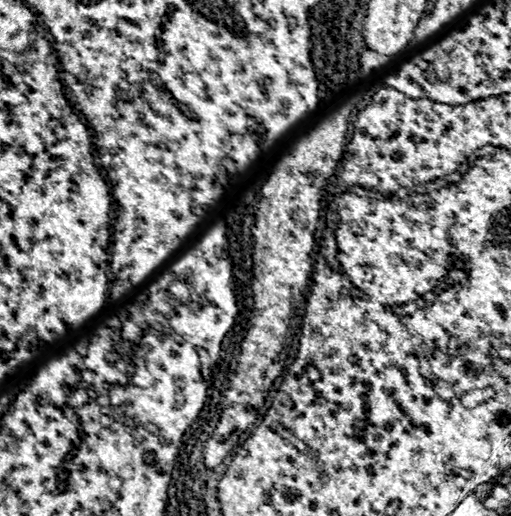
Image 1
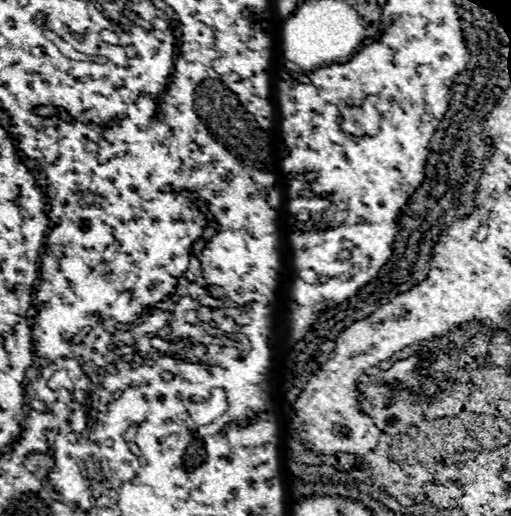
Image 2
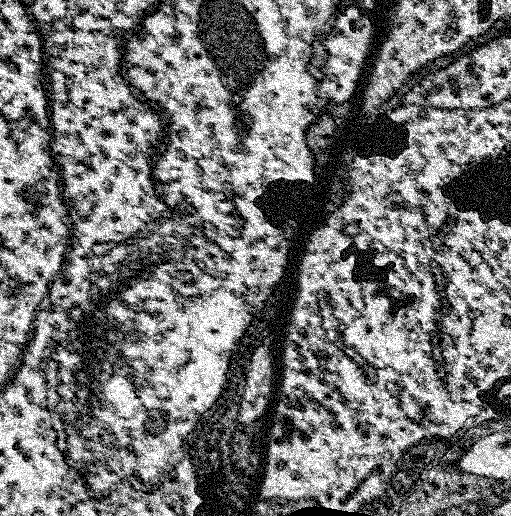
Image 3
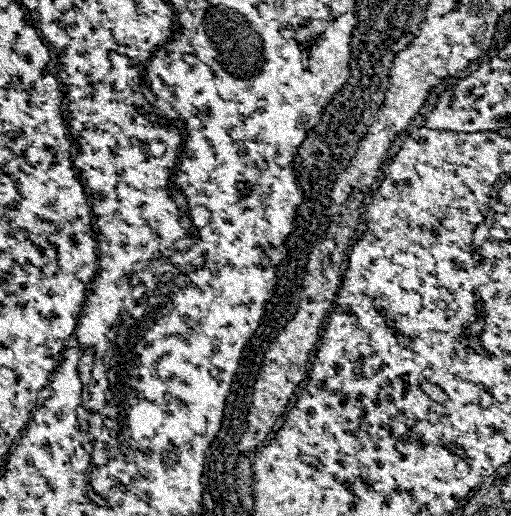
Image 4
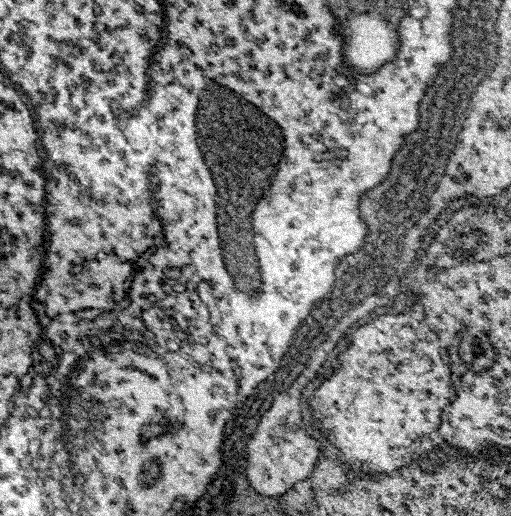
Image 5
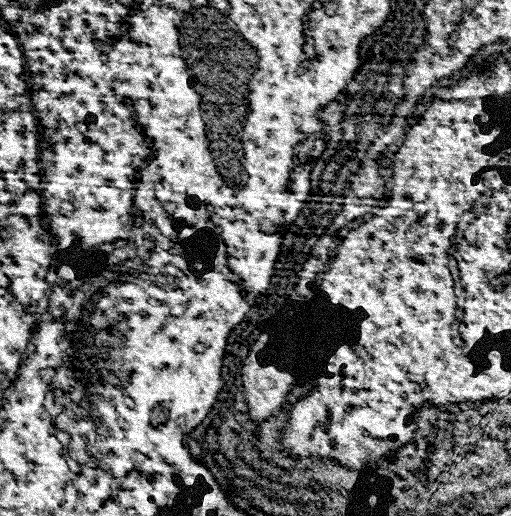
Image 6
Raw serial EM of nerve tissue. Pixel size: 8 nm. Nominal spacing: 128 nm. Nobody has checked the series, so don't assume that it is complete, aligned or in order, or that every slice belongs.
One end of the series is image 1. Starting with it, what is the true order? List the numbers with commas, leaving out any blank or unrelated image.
1, 4, 3, 6, 5, 2

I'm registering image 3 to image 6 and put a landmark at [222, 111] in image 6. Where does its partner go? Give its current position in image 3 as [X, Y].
[243, 114]

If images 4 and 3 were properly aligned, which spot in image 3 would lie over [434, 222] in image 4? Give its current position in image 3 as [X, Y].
[388, 198]

